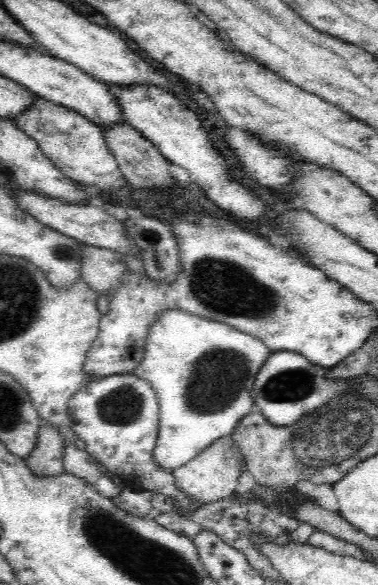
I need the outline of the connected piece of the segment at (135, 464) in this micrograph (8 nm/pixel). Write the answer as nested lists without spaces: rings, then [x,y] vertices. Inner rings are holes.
[[[133,373],[114,374],[97,378],[84,385],[79,393],[68,401],[68,412],[73,421],[75,435],[85,441],[84,449],[105,469],[120,477],[123,487],[145,489],[168,494],[176,500],[182,512],[202,506],[189,501],[173,486],[169,471],[157,469],[152,461],[152,450],[158,433],[158,404],[151,385]]]

